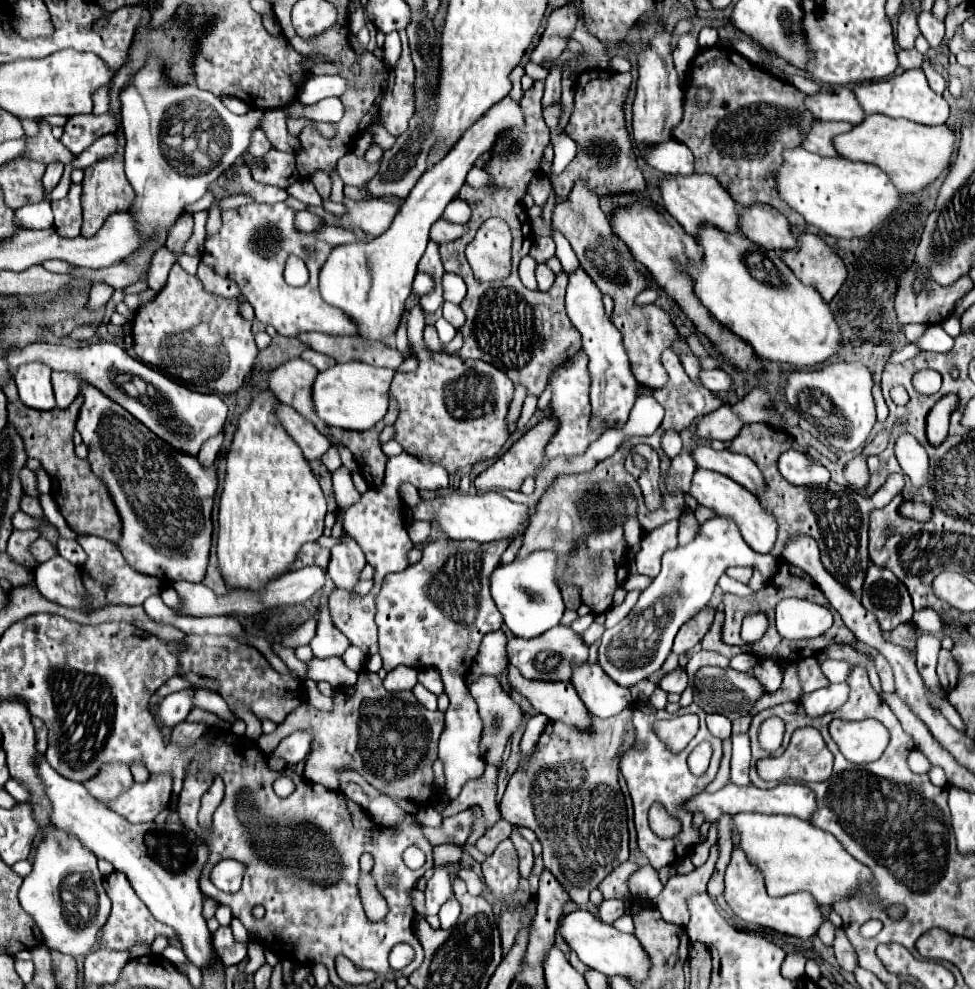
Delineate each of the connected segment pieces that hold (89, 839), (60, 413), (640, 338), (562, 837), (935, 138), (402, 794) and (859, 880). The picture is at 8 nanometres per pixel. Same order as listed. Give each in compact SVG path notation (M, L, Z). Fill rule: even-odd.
M44 757L38 759L38 773L44 779L48 799L52 801L52 823L76 835L96 857L110 861L116 871L126 873L136 895L146 903L150 913L178 933L182 949L194 965L202 969L212 963L216 959L212 933L202 917L202 891L198 887L200 873L208 859L206 845L200 839L194 839L194 833L184 825L172 825L168 829L168 825L158 823L128 823L118 813L98 803L82 783L64 779L56 773Z
M82 395L68 409L52 409L52 411L36 411L20 401L8 401L8 421L16 425L22 433L28 457L40 459L44 471L52 481L52 497L60 507L68 527L78 535L96 535L108 541L118 541L122 533L122 519L118 517L118 509L114 501L110 501L110 493L98 477L94 477L90 463L80 459L75 453L73 433L75 432L78 409L82 405Z
M578 181L566 201L556 203L552 211L552 225L558 229L572 245L578 255L580 267L590 275L596 287L614 299L614 313L610 321L622 333L624 349L632 363L632 373L636 381L648 389L658 389L666 383L666 371L660 363L664 349L672 345L680 335L676 333L670 317L656 305L636 305L634 299L640 291L646 289L644 277L634 267L634 257L626 243L612 231L606 215L600 209L600 201L594 191L588 189L586 181Z
M624 709L610 719L594 717L594 735L586 735L582 731L576 731L576 727L550 721L538 739L534 753L512 775L500 803L500 813L506 821L510 821L512 825L528 827L536 833L538 841L544 847L546 869L556 877L562 887L566 887L570 901L574 901L576 905L586 905L590 891L596 889L598 883L614 871L614 867L628 859L626 805L618 785L618 771L622 753L626 753L626 749L630 749L636 741L632 715L632 709Z
M868 115L850 133L838 135L834 143L842 157L878 165L892 179L900 193L918 193L926 185L934 183L950 167L952 153L956 147L956 133L950 125L926 127L906 119Z
M360 671L358 683L350 693L346 689L334 693L334 709L330 713L320 713L310 703L302 703L274 733L262 735L258 747L264 753L270 753L286 735L308 731L312 735L312 749L306 767L308 781L334 791L338 787L338 769L350 767L388 797L412 799L418 805L434 805L434 801L438 801L438 791L434 787L432 765L436 761L442 729L444 713L428 711L410 691L390 693L382 687L376 673Z
M742 813L734 817L734 825L740 831L740 847L764 873L770 897L806 891L814 895L820 905L832 907L834 901L854 897L864 885L874 887L870 869L856 861L832 833L810 825L808 821L792 815Z

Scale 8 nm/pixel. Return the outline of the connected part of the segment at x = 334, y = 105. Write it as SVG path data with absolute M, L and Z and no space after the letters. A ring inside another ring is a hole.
M338 97L322 99L316 105L302 105L300 101L296 101L294 105L286 107L284 113L286 113L286 117L306 117L306 119L314 119L314 121L336 123L344 115L344 105Z

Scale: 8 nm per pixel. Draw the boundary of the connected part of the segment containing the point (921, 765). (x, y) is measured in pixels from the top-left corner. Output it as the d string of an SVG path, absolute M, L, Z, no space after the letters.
M914 749L914 751L910 753L908 765L910 765L910 769L912 769L914 773L928 773L928 771L932 769L932 763L928 761L928 757L926 757L922 751L918 751L918 749Z

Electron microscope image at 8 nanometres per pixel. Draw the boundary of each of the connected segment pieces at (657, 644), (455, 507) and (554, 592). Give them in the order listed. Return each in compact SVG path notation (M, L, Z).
M712 517L700 525L698 535L686 547L676 547L662 557L662 571L640 593L632 611L614 627L606 629L598 647L598 665L622 687L632 687L654 675L666 661L678 629L708 605L720 575L728 567L758 567L768 581L778 571L778 559L754 553L742 539L734 521Z
M452 493L446 499L436 497L432 503L420 501L414 507L414 519L420 521L438 521L442 531L450 539L472 539L478 543L490 543L490 541L514 541L520 535L524 535L526 525L528 525L528 507L520 503L512 503L500 493L484 493L482 497L470 497L470 495L460 495Z
M548 551L532 553L526 559L516 559L510 565L496 567L492 575L490 593L498 611L504 617L504 623L514 633L514 637L534 639L560 623L564 613L564 601L554 579L554 569L556 555Z

